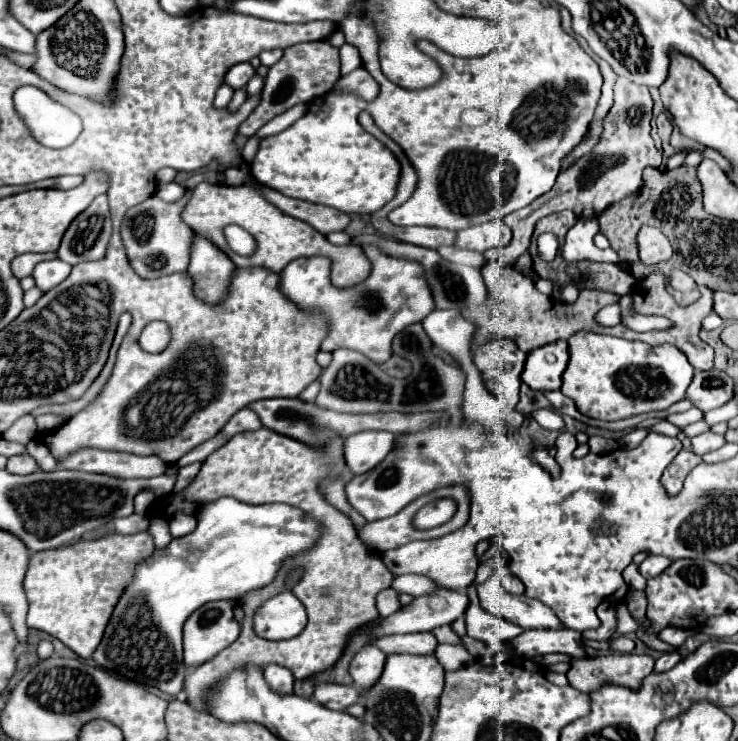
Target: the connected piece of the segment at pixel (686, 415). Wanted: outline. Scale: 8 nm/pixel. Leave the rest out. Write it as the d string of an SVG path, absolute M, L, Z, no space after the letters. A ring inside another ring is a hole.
M693 407L686 412L670 415L667 420L672 424L684 429L688 424L702 420L703 413Z

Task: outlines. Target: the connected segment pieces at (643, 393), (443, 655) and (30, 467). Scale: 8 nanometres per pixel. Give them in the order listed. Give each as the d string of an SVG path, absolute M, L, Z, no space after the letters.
M577 332L567 342L569 342L569 366L563 374L561 392L577 404L577 410L581 414L589 418L621 420L643 412L665 410L671 404L685 398L685 390L693 380L693 366L689 364L687 356L681 350L677 350L675 344L649 346L639 340L623 340L593 332Z
M439 644L435 650L435 656L445 672L463 668L471 658L463 646L449 646L449 644Z
M27 452L11 456L9 462L7 462L7 472L11 472L11 474L23 474L23 476L27 476L27 474L33 474L37 470L39 470L39 464Z

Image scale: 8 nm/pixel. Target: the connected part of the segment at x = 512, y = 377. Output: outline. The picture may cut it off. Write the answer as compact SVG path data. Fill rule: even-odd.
M509 338L489 340L475 350L473 362L479 368L485 386L501 402L515 406L519 400L521 370L525 364L525 352L517 348Z

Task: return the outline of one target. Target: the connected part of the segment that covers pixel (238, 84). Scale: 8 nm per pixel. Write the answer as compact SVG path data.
M241 62L241 64L235 64L227 70L225 74L225 82L231 86L231 88L243 88L249 78L255 74L255 68L249 64L249 62Z

